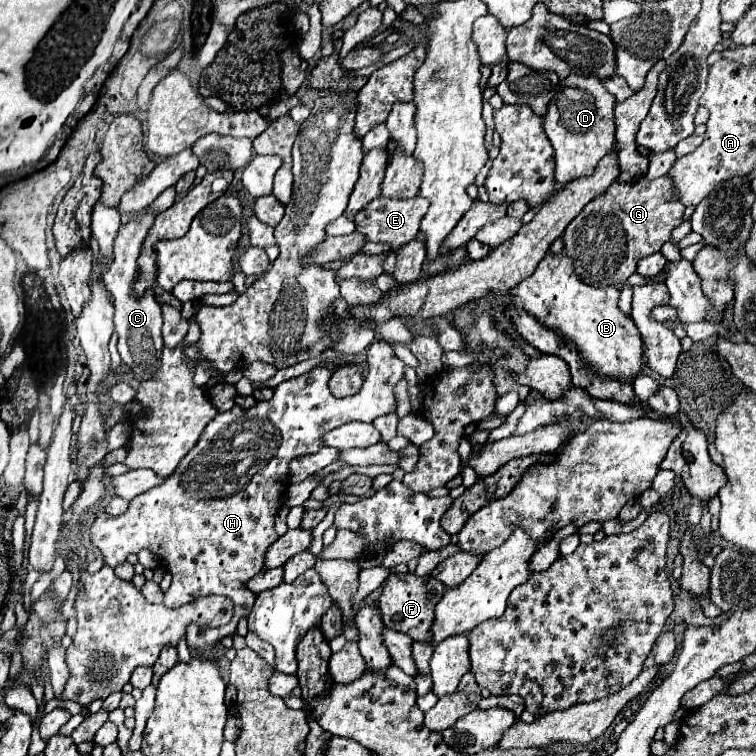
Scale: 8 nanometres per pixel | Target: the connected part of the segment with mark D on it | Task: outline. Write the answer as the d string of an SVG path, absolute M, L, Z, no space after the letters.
M570 74L560 78L558 90L544 114L544 130L556 150L556 182L568 184L578 176L590 176L598 160L612 152L614 138L614 104L616 98L602 86L598 76Z

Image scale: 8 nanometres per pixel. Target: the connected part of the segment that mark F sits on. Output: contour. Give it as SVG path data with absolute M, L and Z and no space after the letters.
M390 572L384 586L382 586L382 594L378 598L384 626L390 628L390 630L408 634L414 642L424 642L424 640L428 642L430 626L432 626L432 620L434 620L434 608L441 600L444 591L445 586L440 581L430 578L430 576L418 578L410 572L406 572L406 574Z

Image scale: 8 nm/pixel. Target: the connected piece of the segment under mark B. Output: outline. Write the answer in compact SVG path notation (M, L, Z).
M546 254L544 260L536 266L534 274L524 278L516 286L516 296L520 296L522 306L524 306L526 312L536 316L544 326L560 332L560 336L564 340L574 342L578 346L584 362L590 368L594 368L600 376L612 376L612 378L618 378L622 382L632 382L632 378L640 372L640 366L644 362L640 334L636 334L636 326L634 326L632 318L624 316L618 310L618 290L614 286L594 288L594 286L588 286L588 284L580 282L574 268L572 268L572 260L568 256L564 256L564 254Z

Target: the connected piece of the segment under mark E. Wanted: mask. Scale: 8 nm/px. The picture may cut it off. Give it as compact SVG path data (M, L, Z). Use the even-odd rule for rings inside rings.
M378 196L376 200L366 204L354 216L354 224L356 224L356 230L360 234L364 234L366 240L370 240L370 242L388 242L392 246L392 250L394 250L394 248L400 248L402 244L406 244L406 242L410 242L410 240L414 240L418 236L420 220L424 218L428 206L430 206L430 200L426 200L422 196L414 196L410 200Z

